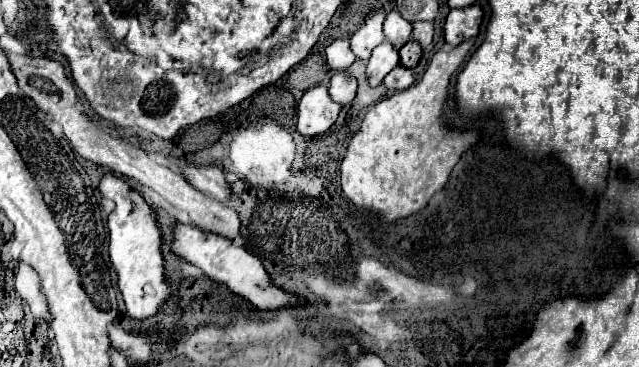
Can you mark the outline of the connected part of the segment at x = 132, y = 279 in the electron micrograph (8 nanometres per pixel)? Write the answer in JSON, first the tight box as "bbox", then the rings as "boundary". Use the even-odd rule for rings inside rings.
{"bbox":[99,173,171,321],"boundary":[[[103,173],[99,191],[105,199],[115,201],[115,209],[109,213],[109,259],[117,271],[119,291],[127,305],[127,313],[135,321],[145,321],[159,313],[159,309],[171,297],[171,283],[167,279],[165,261],[161,255],[161,229],[155,215],[155,207],[143,199],[143,195],[115,173]]]}

